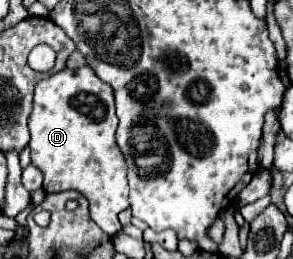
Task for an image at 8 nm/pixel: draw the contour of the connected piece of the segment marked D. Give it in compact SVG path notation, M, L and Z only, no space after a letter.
M82 66L78 70L60 70L50 78L44 78L36 84L34 90L34 108L30 114L30 156L32 164L44 174L44 190L46 192L64 192L78 190L90 202L90 214L94 222L104 228L106 234L114 236L122 224L118 222L118 214L130 206L128 202L128 182L126 182L126 162L116 144L114 132L118 126L116 108L114 108L114 92L102 82L90 66Z

